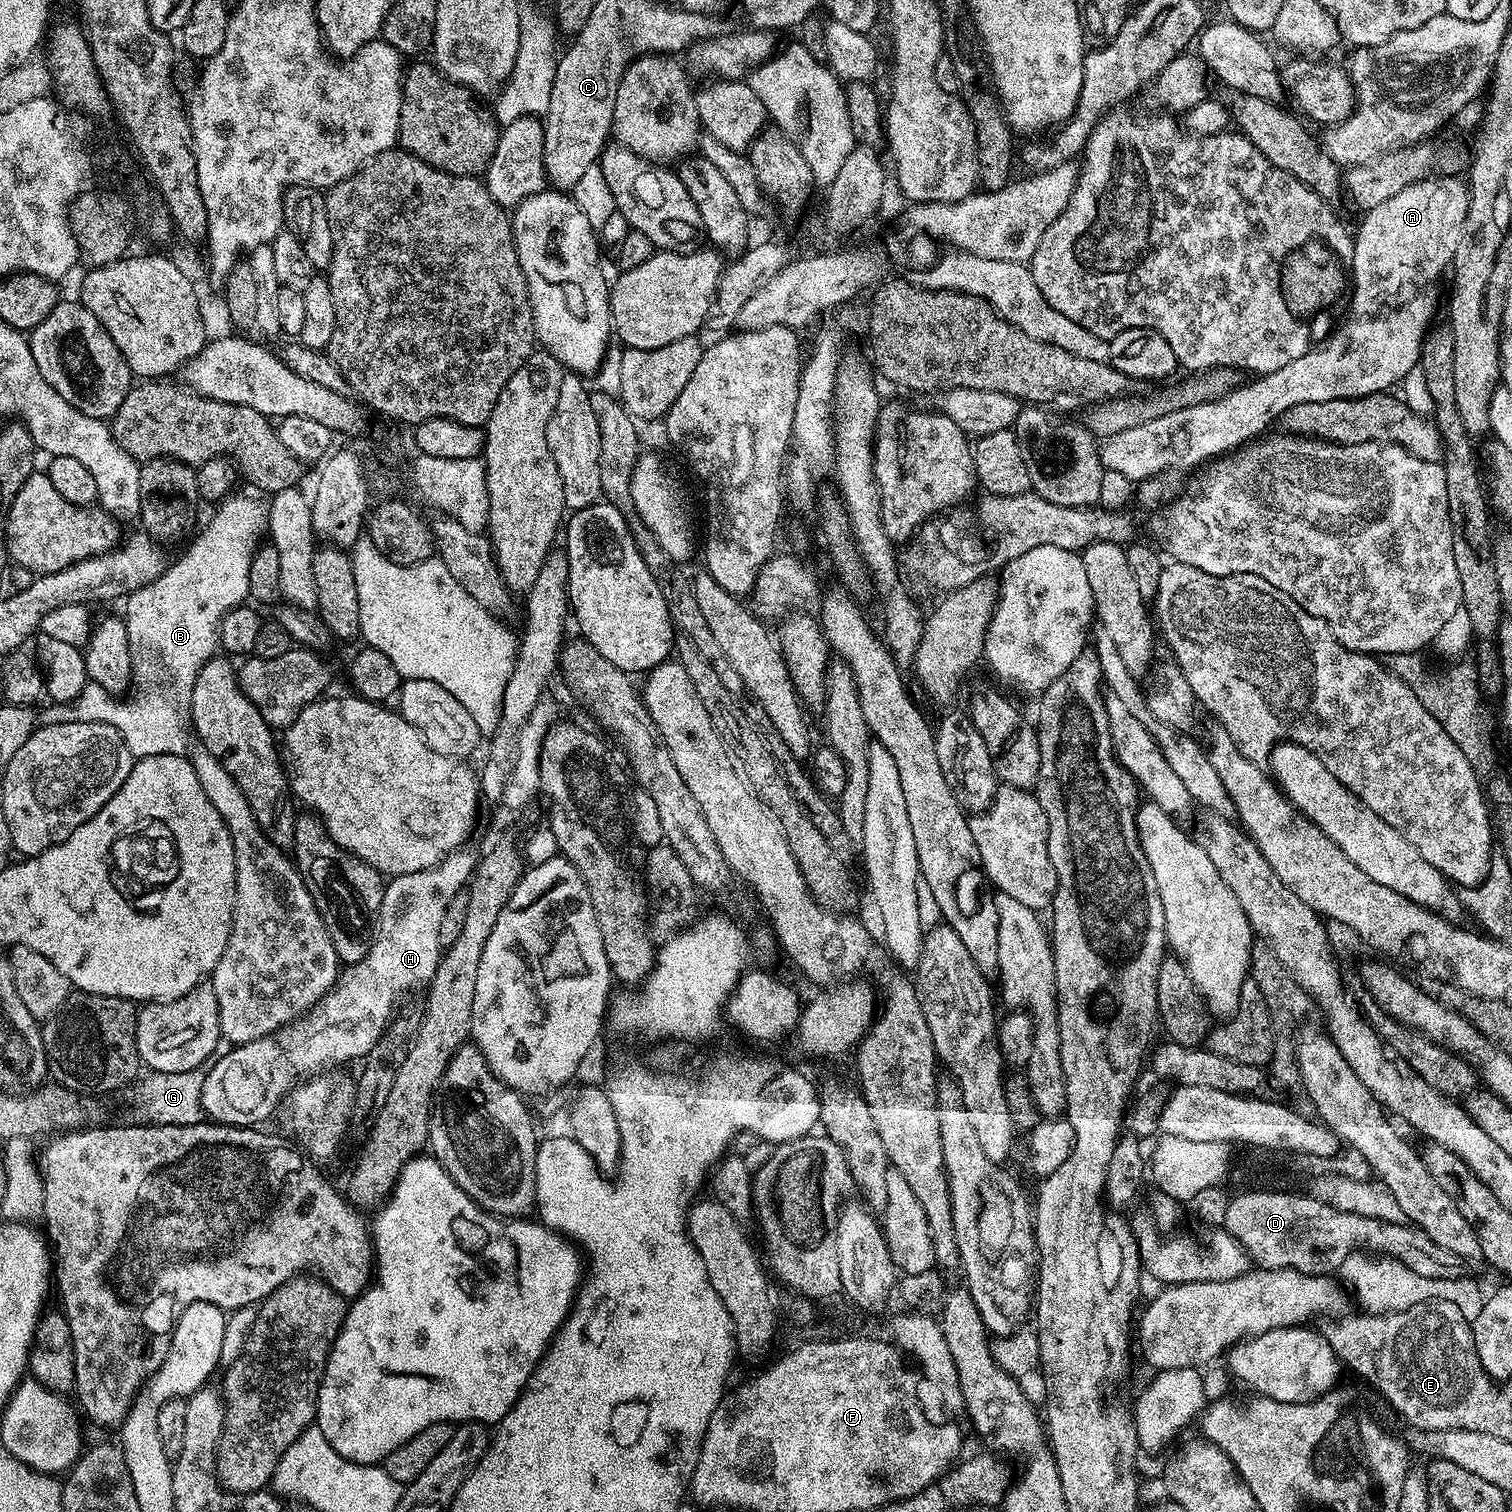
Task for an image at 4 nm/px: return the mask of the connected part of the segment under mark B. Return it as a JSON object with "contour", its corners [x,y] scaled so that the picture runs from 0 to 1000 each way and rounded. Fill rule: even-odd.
{"contour":[[[158,327],[154,327],[153,329],[147,331],[145,334],[146,336],[143,339],[143,342],[136,348],[135,350],[132,350],[132,355],[128,358],[124,362],[124,366],[120,369],[119,371],[114,372],[108,380],[105,381],[102,386],[99,388],[97,388],[94,390],[88,392],[87,394],[84,395],[83,399],[81,400],[82,405],[81,404],[81,409],[83,417],[85,417],[85,427],[87,431],[87,436],[89,437],[89,452],[90,460],[85,460],[85,464],[83,466],[79,466],[76,460],[72,459],[70,456],[64,452],[59,452],[58,454],[56,456],[56,458],[52,461],[51,463],[48,463],[45,468],[40,467],[32,467],[28,472],[26,472],[25,476],[27,479],[30,479],[40,479],[41,478],[67,478],[68,479],[72,479],[75,480],[75,483],[78,483],[78,485],[81,485],[81,488],[83,491],[83,493],[86,496],[86,499],[89,501],[93,500],[106,500],[107,499],[112,499],[113,500],[120,500],[125,497],[126,491],[124,492],[124,485],[126,488],[126,476],[123,473],[123,458],[125,457],[126,452],[128,451],[128,448],[131,448],[131,443],[134,443],[134,440],[137,437],[140,436],[144,433],[146,429],[146,412],[148,407],[153,403],[153,402],[159,401],[165,396],[164,388],[165,388],[165,377],[167,376],[167,370],[169,368],[169,363],[173,359],[173,355],[175,354],[177,348],[177,337],[173,333],[171,333],[167,328],[158,328]]]}

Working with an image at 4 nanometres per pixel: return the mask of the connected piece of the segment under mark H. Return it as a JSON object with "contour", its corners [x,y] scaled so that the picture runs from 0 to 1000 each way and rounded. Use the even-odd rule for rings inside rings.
{"contour":[[[308,560],[302,561],[286,574],[259,580],[254,585],[253,599],[247,611],[246,625],[242,634],[239,634],[239,636],[228,640],[222,651],[204,669],[185,681],[184,687],[182,685],[174,685],[168,689],[151,692],[149,698],[144,698],[136,708],[134,716],[134,737],[138,741],[153,743],[155,746],[174,744],[174,741],[179,740],[180,735],[182,736],[186,732],[186,728],[193,722],[196,715],[201,716],[228,705],[225,704],[230,704],[232,701],[238,702],[243,700],[245,694],[247,694],[247,692],[254,686],[257,677],[263,671],[262,663],[269,656],[272,656],[274,653],[280,654],[287,647],[287,642],[292,632],[290,618],[295,599],[300,596],[304,590],[309,588],[315,571],[316,563],[312,560]]]}

